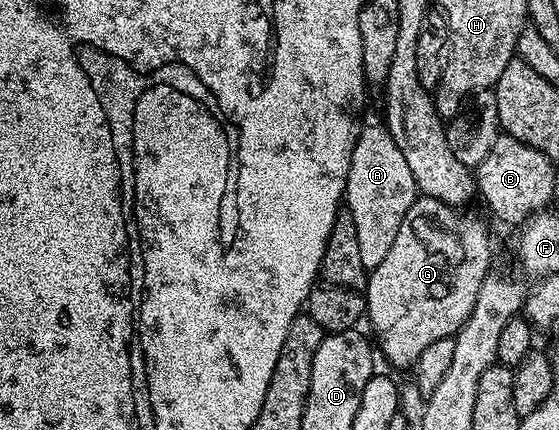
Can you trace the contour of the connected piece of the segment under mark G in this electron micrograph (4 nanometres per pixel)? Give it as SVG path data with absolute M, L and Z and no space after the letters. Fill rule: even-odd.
M418 196L395 235L391 252L368 274L365 282L367 322L377 336L376 348L397 369L416 366L419 355L439 339L456 337L475 307L479 287L489 269L489 229L477 217L460 217L452 205L434 197Z

